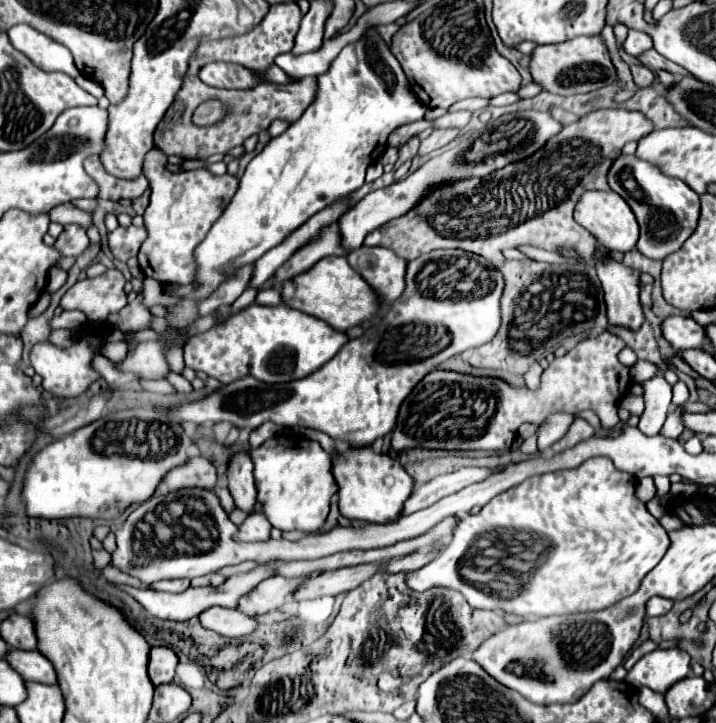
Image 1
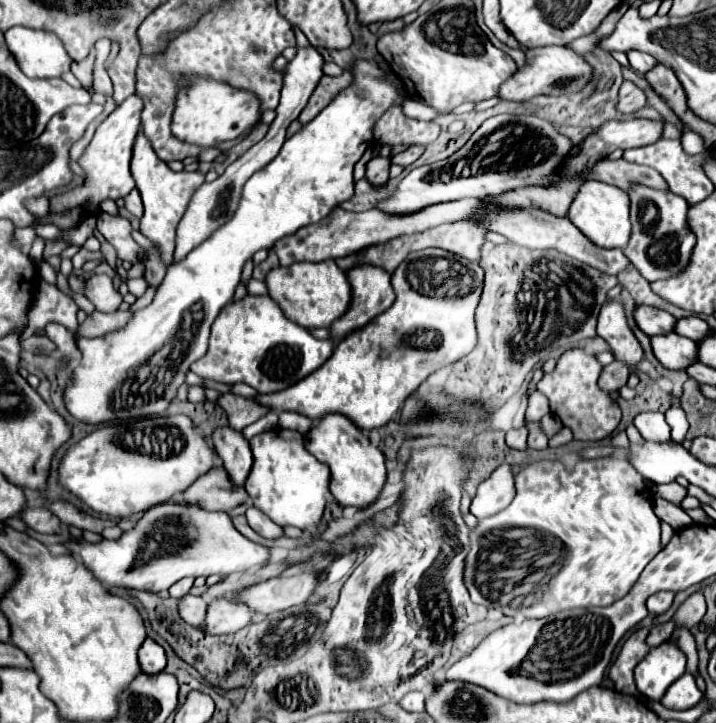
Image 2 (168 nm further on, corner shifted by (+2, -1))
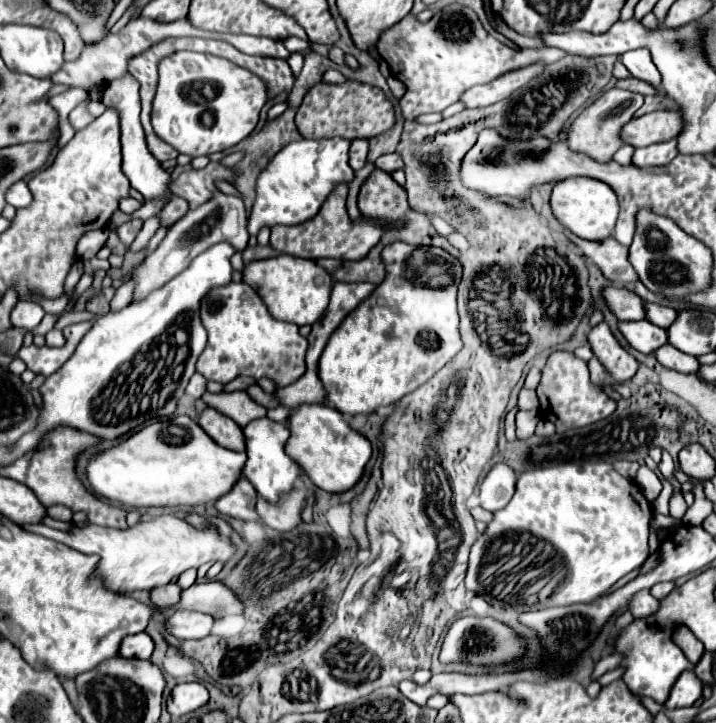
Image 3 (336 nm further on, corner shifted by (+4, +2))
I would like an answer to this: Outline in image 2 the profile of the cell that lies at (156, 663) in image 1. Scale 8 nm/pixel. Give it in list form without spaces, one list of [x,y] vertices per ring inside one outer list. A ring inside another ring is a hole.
[[[145,639],[145,643],[139,649],[139,665],[143,673],[161,673],[167,665],[167,655],[161,645],[157,645],[153,639]]]

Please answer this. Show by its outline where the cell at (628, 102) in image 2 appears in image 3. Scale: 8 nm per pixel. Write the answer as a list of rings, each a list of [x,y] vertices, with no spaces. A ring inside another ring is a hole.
[[[611,88],[603,92],[591,106],[587,106],[569,126],[567,130],[567,146],[573,152],[587,154],[595,162],[611,162],[613,154],[623,146],[621,140],[621,128],[633,118],[633,114],[641,108],[643,96],[633,94],[627,90],[617,90]]]

